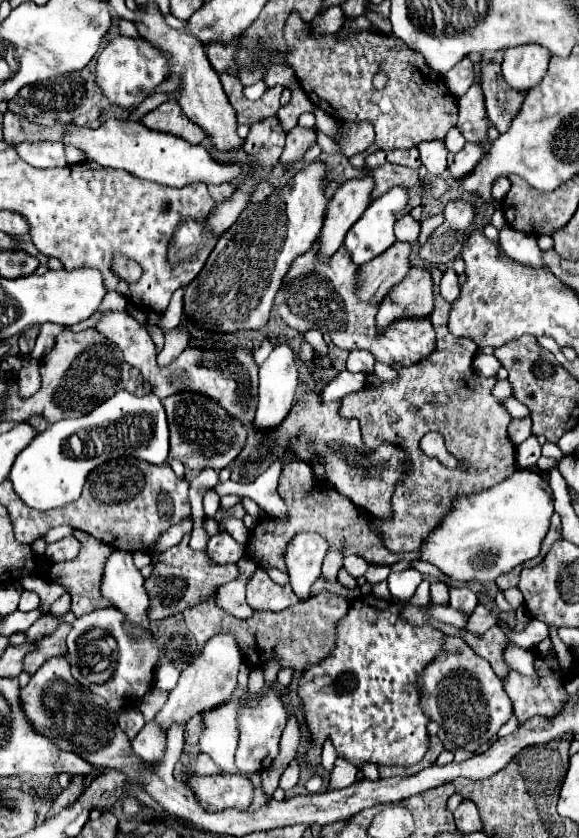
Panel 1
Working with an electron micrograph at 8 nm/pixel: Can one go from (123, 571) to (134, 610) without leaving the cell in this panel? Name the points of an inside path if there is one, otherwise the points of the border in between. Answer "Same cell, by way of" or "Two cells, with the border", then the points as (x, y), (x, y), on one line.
Same cell, by way of (127, 591)

